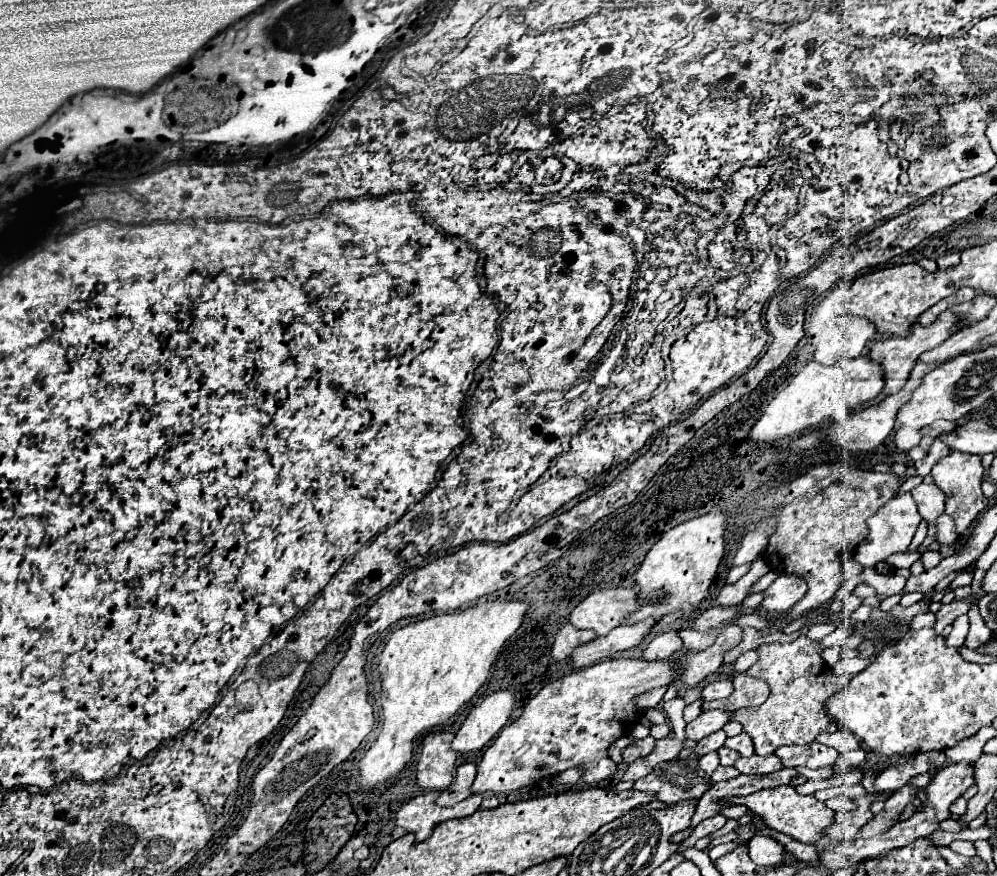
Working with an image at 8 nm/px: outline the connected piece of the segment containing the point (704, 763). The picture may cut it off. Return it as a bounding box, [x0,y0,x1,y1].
[698,751,720,777]

